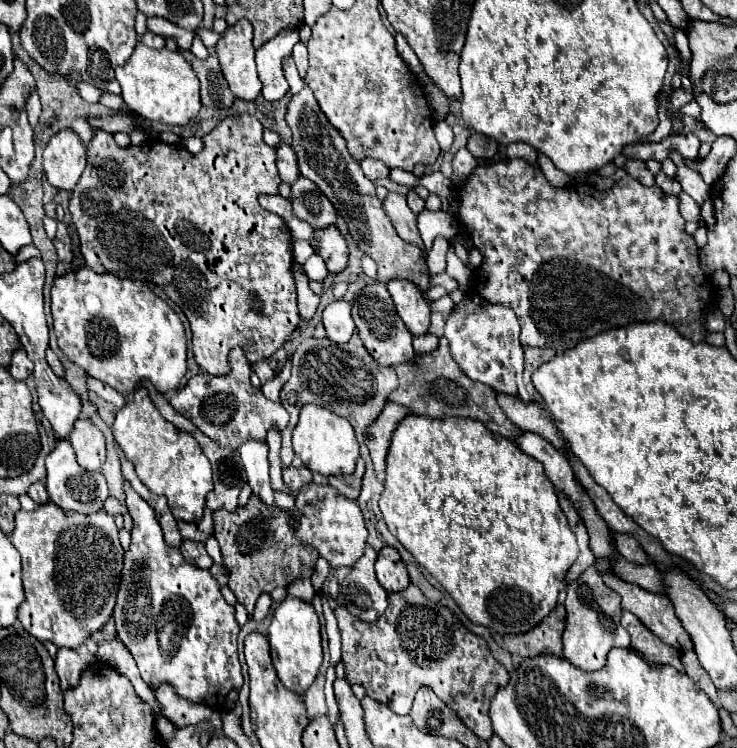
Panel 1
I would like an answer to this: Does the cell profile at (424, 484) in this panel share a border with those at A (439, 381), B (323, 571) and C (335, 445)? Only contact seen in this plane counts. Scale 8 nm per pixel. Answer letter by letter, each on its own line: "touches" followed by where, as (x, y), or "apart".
A: touches (465, 418)
B: apart
C: apart

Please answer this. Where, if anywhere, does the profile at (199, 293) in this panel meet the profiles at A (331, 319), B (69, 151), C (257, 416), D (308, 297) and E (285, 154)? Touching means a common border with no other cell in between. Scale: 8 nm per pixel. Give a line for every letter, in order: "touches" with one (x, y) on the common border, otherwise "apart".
A: apart
B: touches (84, 168)
C: touches (229, 362)
D: touches (295, 290)
E: touches (276, 166)

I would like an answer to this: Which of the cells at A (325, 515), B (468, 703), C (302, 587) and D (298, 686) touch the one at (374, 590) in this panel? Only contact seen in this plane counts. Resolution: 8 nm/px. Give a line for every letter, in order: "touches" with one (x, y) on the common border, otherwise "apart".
A: touches (360, 556)
B: touches (365, 621)
C: apart
D: apart

